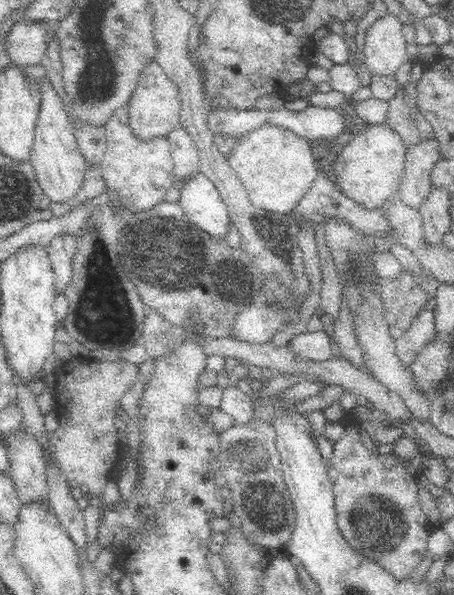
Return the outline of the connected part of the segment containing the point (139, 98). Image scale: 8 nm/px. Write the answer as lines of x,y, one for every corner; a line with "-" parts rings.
157,62
150,63
140,74
133,97
129,101
129,125
131,133
139,141
151,141
165,138
170,131
177,128
180,105
177,86
165,75

